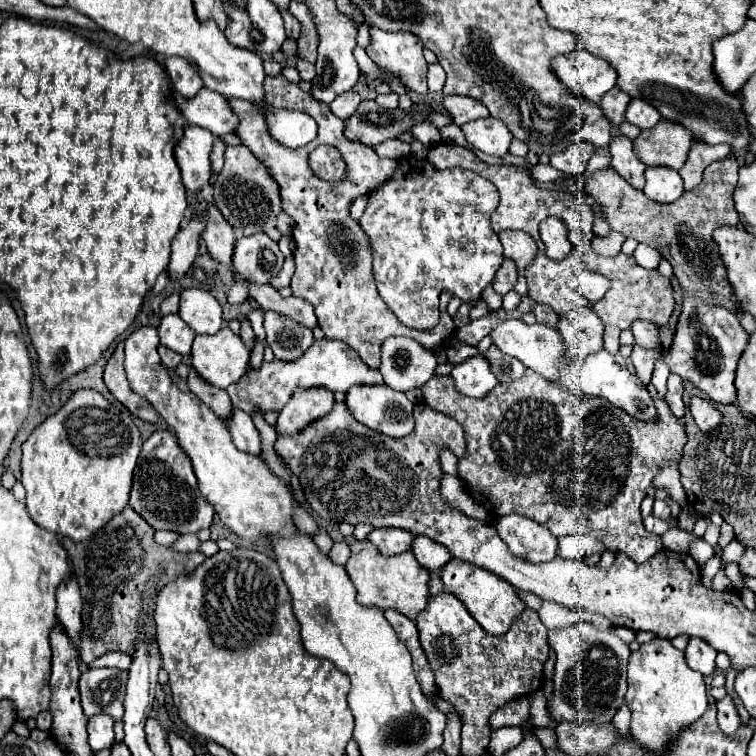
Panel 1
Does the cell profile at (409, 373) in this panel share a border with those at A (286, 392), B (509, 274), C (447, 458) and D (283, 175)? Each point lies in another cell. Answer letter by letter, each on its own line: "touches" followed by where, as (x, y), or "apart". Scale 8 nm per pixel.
A: touches (381, 375)
B: apart
C: apart
D: touches (401, 336)

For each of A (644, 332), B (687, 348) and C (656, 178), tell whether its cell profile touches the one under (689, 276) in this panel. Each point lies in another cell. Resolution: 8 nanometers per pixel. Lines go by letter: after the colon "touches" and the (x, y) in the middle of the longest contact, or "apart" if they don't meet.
A: apart
B: touches (711, 301)
C: touches (658, 201)

